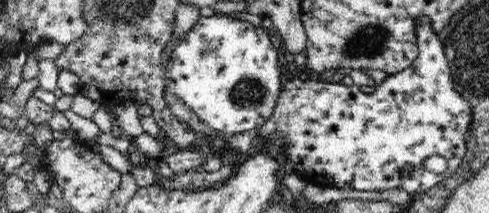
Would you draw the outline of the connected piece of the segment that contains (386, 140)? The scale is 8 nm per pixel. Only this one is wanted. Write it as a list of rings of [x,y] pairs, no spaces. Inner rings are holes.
[[[427,18],[418,19],[418,34],[417,43],[419,48],[419,55],[417,59],[413,61],[413,65],[407,70],[395,73],[394,75],[387,76],[387,78],[376,85],[371,90],[365,90],[358,85],[345,86],[344,84],[331,84],[321,83],[318,80],[309,79],[309,81],[301,81],[295,74],[291,74],[288,83],[285,83],[283,90],[277,97],[276,105],[269,116],[269,119],[258,128],[258,135],[265,137],[265,143],[284,143],[286,145],[286,153],[288,153],[288,159],[290,163],[294,165],[293,172],[297,174],[301,179],[304,179],[311,185],[319,185],[319,187],[339,187],[339,189],[359,189],[359,191],[383,191],[383,189],[393,189],[393,187],[403,187],[407,193],[420,194],[427,189],[431,189],[433,185],[437,185],[443,179],[447,179],[453,175],[458,167],[462,164],[466,154],[466,140],[467,140],[467,127],[470,125],[472,117],[472,107],[469,101],[465,99],[454,86],[453,74],[451,74],[451,68],[449,68],[449,62],[445,55],[445,48],[441,40],[437,37],[437,34],[431,30],[431,23]],[[431,155],[442,155],[447,159],[448,166],[442,174],[433,174],[423,166],[423,161]],[[407,163],[413,163],[415,167],[415,173],[411,177],[401,177],[401,169],[407,165]]]

